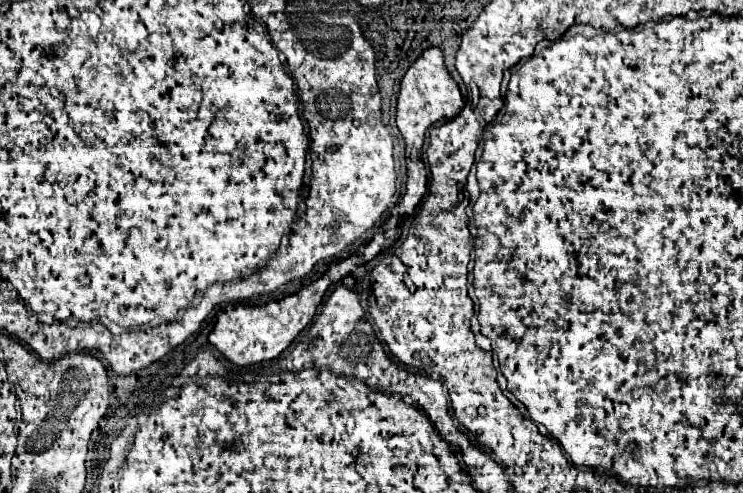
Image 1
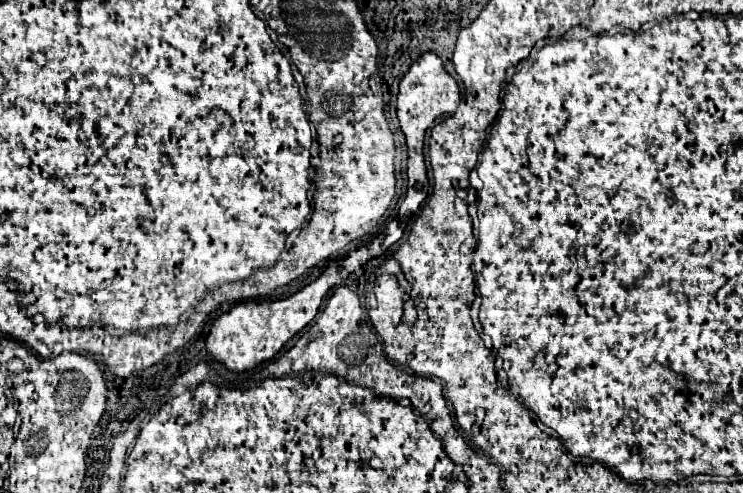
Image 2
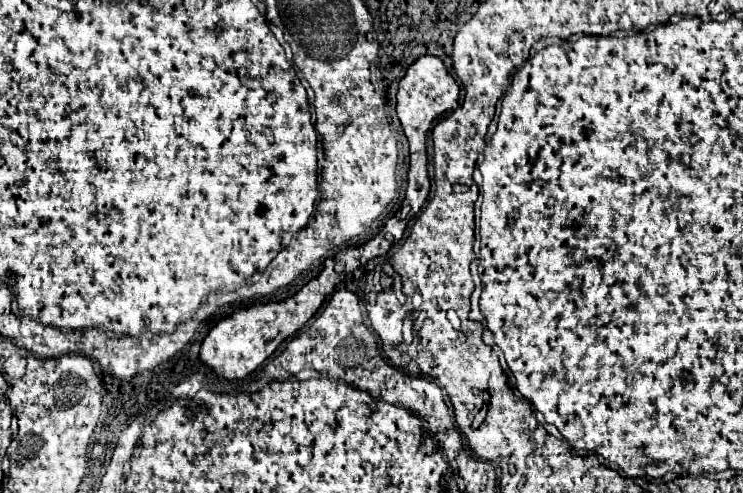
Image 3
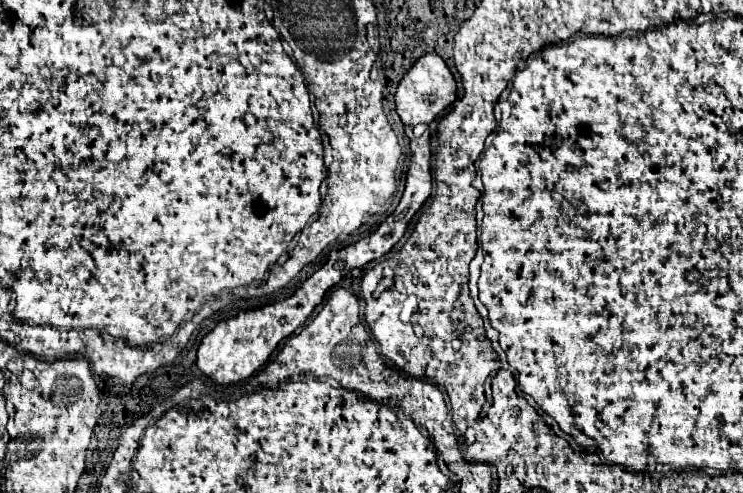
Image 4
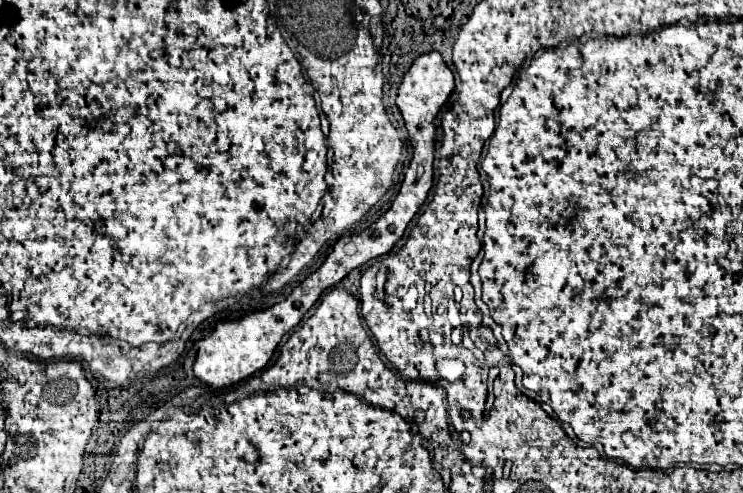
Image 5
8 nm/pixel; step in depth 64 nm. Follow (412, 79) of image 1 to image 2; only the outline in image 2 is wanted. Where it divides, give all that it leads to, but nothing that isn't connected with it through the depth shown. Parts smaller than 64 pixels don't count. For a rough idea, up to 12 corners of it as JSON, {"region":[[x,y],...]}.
{"region":[[434,52],[404,74],[398,120],[408,142],[408,194],[398,216],[417,214],[430,188],[424,132],[454,114],[456,80]]}

